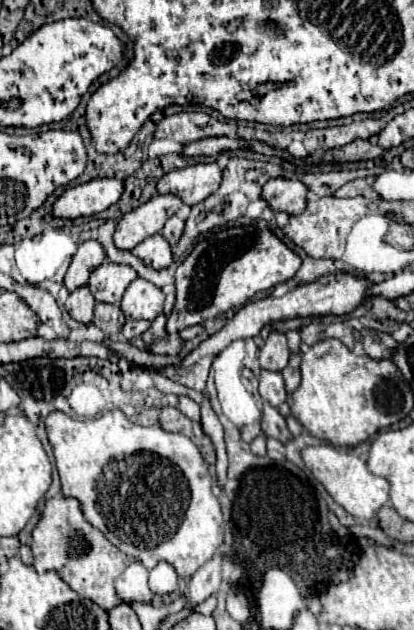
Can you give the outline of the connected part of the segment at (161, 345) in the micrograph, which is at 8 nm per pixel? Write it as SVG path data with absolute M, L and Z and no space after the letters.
M165 335L163 339L151 345L151 351L155 355L179 355L181 347L183 347L183 341L179 339L179 335Z

